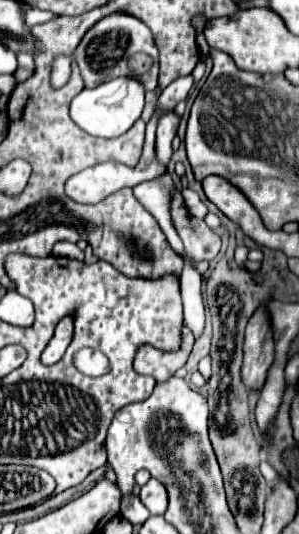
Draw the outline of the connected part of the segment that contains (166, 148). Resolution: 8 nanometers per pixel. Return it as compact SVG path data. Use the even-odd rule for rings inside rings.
M167 111L159 117L159 125L157 125L157 159L161 163L169 163L173 149L171 149L171 141L177 135L177 127L179 127L179 115L175 111Z

